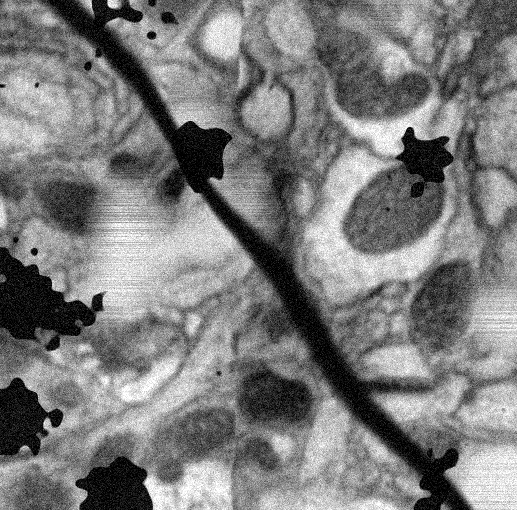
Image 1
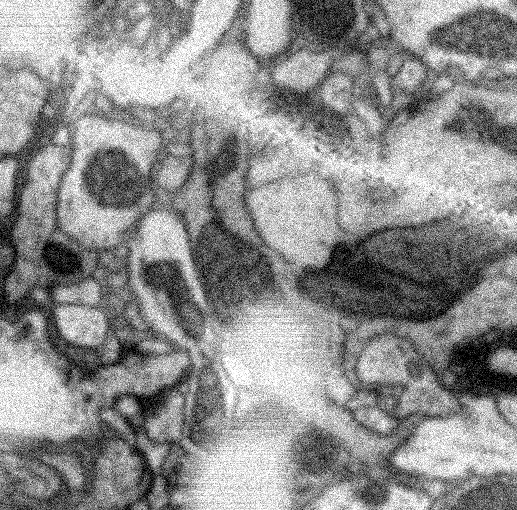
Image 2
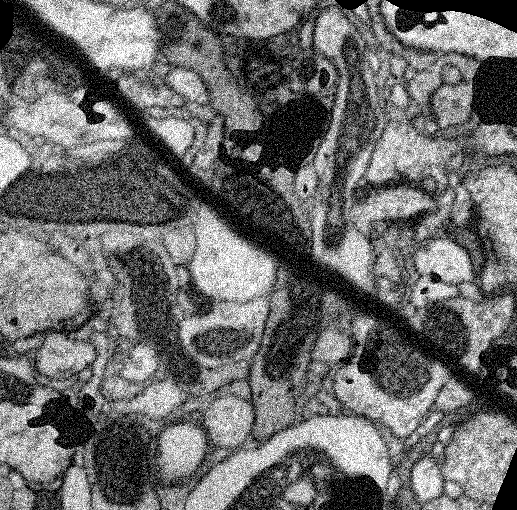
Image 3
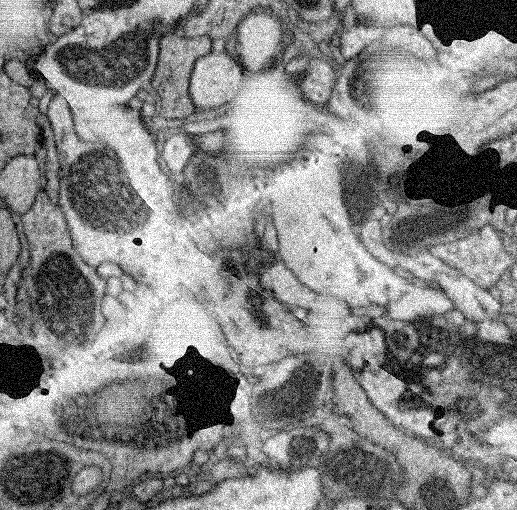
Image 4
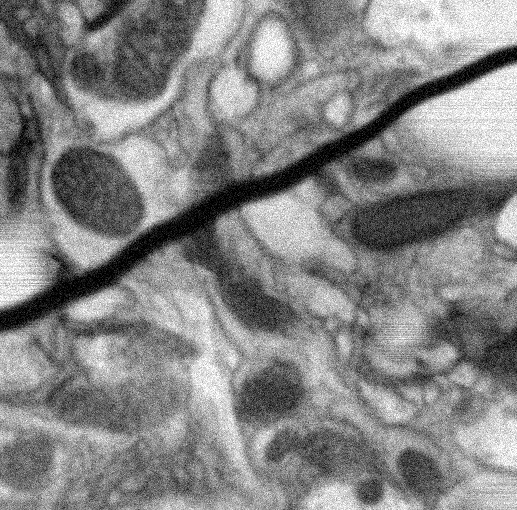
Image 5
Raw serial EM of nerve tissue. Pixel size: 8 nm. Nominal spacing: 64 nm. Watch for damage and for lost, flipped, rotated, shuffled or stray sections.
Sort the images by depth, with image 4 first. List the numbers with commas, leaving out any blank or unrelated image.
4, 1, 5, 3, 2

